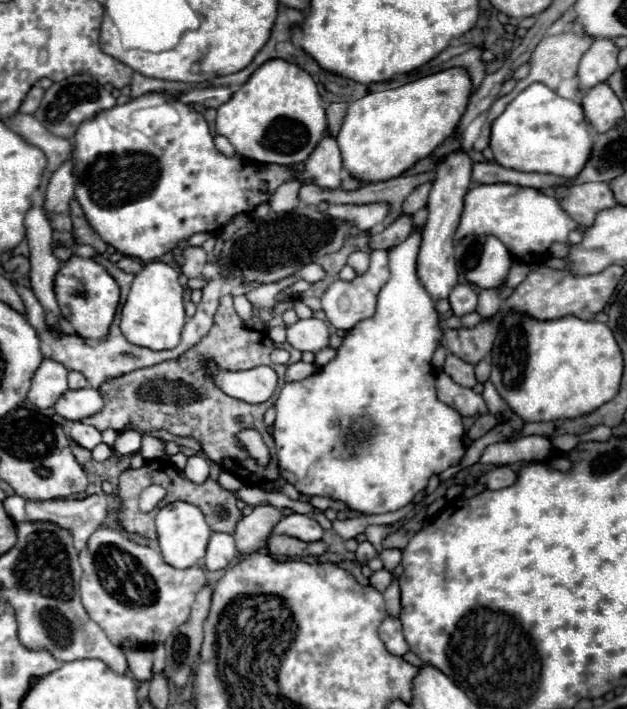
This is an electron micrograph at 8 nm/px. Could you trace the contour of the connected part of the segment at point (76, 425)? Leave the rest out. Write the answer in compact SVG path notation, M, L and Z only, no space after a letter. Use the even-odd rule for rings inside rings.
M73 422L71 426L71 434L69 434L79 446L87 448L87 450L93 450L99 442L101 442L101 432L93 426L87 426L83 422Z

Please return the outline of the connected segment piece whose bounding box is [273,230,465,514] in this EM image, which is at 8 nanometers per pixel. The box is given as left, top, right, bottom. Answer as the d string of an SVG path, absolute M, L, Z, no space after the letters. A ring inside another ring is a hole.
M421 230L411 232L411 236L409 236L405 242L401 242L399 246L395 246L393 250L389 250L389 272L391 272L391 276L389 276L387 284L381 288L381 292L379 292L375 316L373 316L373 318L367 318L367 320L363 320L363 322L359 322L355 328L351 328L351 330L343 336L343 344L341 344L341 348L337 350L337 358L335 358L335 360L331 360L331 362L325 364L317 374L313 374L313 376L309 376L309 378L305 378L305 380L285 384L283 390L281 390L281 394L279 394L279 398L277 398L277 402L275 402L277 418L275 418L275 424L273 424L273 438L277 446L283 446L283 442L297 442L297 446L299 446L299 442L331 444L331 442L339 440L341 436L347 436L347 438L345 438L345 450L343 450L345 456L341 456L341 458L331 458L331 460L319 458L319 460L313 462L313 464L321 464L319 476L317 476L317 472L315 472L313 478L309 476L309 478L303 478L303 480L295 480L295 482L293 482L293 486L295 486L301 494L305 494L305 496L327 496L327 498L331 498L331 500L337 500L337 502L347 504L349 510L359 512L359 514L385 514L385 512L395 512L395 510L399 510L399 508L407 506L407 504L413 500L413 496L415 496L419 490L423 490L423 488L427 486L427 482L429 482L429 478L431 478L433 474L439 474L439 472L447 470L449 466L459 464L459 460L461 460L463 454L465 454L465 446L463 446L463 434L465 434L465 430L463 430L461 416L459 416L451 406L443 404L443 402L437 398L437 390L435 390L435 374L433 374L433 368L431 368L431 356L433 356L435 348L441 344L441 328L439 328L439 314L437 314L437 310L435 310L435 304L433 304L431 296L427 294L427 290L423 288L423 284L419 282L417 272L415 272L415 262L417 262L419 244L421 244ZM327 412L329 412L329 414L335 412L335 418L333 418L333 420L341 424L343 434L315 438L315 436L313 436L313 426L307 426L307 424L309 424L309 418L319 420L319 418L323 418L323 414L327 414Z

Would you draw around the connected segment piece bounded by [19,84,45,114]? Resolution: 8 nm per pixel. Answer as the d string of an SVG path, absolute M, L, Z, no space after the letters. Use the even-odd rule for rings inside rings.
M35 84L35 86L27 92L27 96L25 96L25 100L23 100L19 112L23 112L23 114L33 114L33 112L39 108L41 100L43 100L43 92L45 92L45 90Z

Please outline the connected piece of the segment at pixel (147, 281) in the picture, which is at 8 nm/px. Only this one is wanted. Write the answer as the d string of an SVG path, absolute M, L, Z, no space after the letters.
M149 262L135 276L131 292L121 310L121 332L131 344L145 346L149 350L169 350L179 344L185 324L185 310L183 288L177 278L177 270L163 262Z

